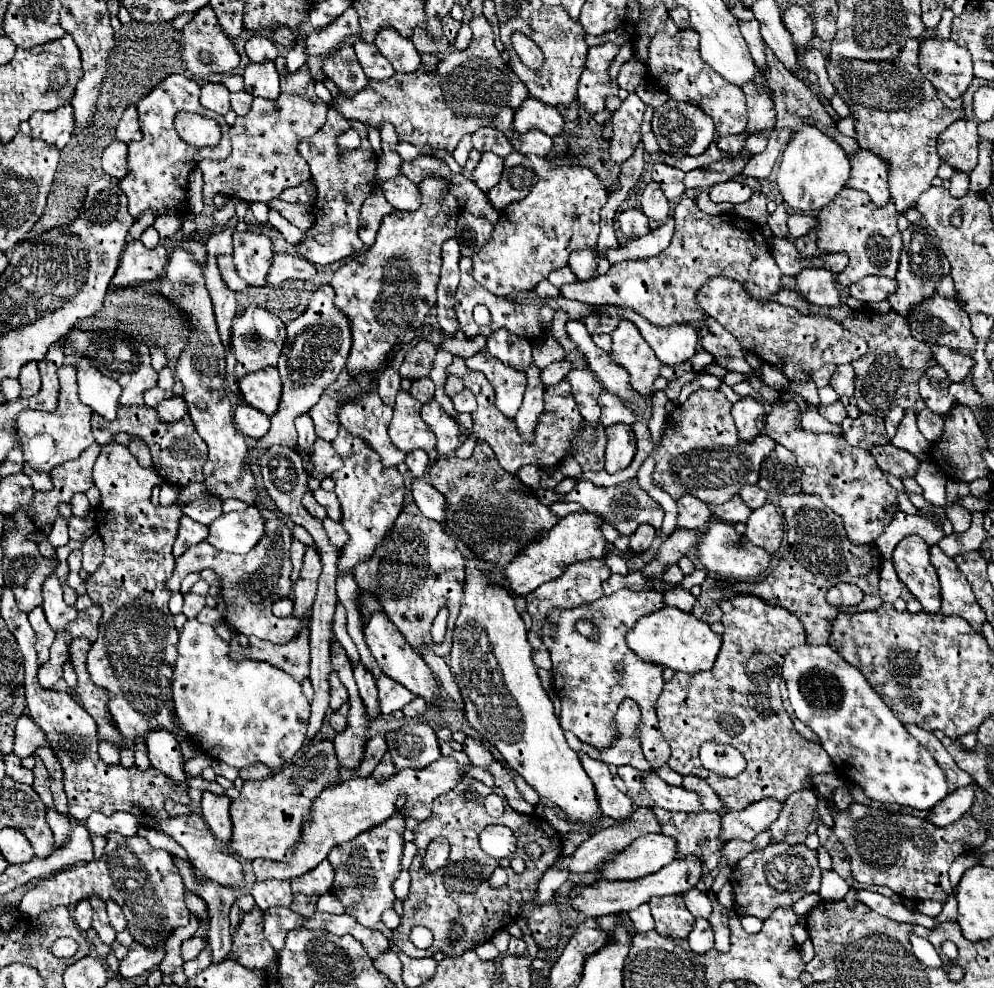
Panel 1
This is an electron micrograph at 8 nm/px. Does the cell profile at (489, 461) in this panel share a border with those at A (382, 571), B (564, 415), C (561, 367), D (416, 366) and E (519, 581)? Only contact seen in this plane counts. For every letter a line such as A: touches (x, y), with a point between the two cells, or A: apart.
A: touches (447, 531)
B: touches (496, 457)
C: apart
D: apart
E: touches (519, 552)

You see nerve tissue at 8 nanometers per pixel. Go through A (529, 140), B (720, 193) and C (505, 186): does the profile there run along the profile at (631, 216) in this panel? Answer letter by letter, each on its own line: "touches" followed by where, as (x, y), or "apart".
A: apart
B: apart
C: apart

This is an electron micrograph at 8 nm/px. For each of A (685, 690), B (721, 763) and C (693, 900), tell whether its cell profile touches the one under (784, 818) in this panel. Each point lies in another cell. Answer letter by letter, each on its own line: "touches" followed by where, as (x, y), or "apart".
A: touches (801, 790)
B: apart
C: apart

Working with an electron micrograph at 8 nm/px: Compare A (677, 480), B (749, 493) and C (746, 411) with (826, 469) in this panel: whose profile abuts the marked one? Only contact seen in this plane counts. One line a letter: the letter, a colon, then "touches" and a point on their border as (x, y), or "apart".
A: touches (770, 437)
B: apart
C: touches (763, 423)

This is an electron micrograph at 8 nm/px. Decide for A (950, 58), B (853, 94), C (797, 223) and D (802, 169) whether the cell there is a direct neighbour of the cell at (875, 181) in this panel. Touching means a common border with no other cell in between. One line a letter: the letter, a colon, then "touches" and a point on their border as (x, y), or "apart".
A: apart
B: touches (889, 168)
C: apart
D: touches (850, 170)

